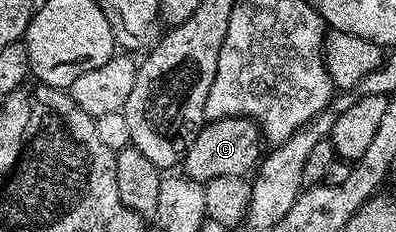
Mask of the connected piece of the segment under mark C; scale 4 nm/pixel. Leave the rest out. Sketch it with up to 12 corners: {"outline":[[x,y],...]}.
{"outline":[[249,117],[208,122],[187,147],[184,176],[245,177],[263,156]]}

